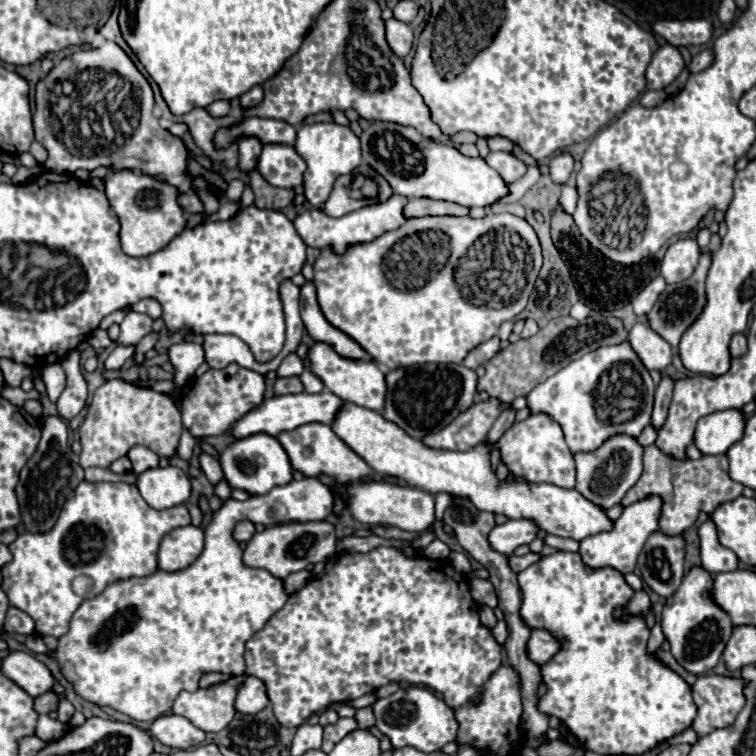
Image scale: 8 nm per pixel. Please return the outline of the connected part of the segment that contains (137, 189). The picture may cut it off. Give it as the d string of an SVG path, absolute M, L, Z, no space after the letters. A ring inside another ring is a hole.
M132 170L112 172L104 180L106 180L106 196L122 226L120 230L122 250L128 256L150 256L166 248L170 240L176 238L186 228L186 216L182 206L178 204L176 186Z

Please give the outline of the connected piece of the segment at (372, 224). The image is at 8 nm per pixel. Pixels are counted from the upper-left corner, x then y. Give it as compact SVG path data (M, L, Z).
M394 194L388 202L380 202L380 206L364 206L364 210L356 210L352 214L346 214L344 218L332 218L332 216L326 216L320 208L310 208L310 210L302 212L300 216L296 216L294 226L296 226L300 238L304 240L306 246L312 246L318 250L330 248L336 254L344 254L348 250L348 246L372 242L380 234L384 234L388 230L396 230L398 226L402 226L406 222L406 218L402 214L404 202L406 202L404 196Z

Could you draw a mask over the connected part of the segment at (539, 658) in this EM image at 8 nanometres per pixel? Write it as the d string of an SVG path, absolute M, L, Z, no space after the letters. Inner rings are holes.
M544 628L532 630L532 638L528 642L528 654L534 662L540 662L540 664L548 662L560 648L562 648L562 642L550 630L544 630Z

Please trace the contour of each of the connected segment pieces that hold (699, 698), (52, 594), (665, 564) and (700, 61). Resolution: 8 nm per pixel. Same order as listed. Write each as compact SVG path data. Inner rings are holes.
M698 676L696 684L692 686L692 696L694 696L694 704L698 706L698 714L692 722L692 728L698 732L698 736L706 736L716 728L724 728L730 726L738 712L744 708L744 680L742 678L728 678L728 676Z
M82 482L74 496L64 502L54 528L44 538L34 538L34 532L22 532L8 546L12 562L2 566L2 590L10 606L24 610L34 620L38 636L60 638L68 632L72 614L86 598L98 596L112 582L154 574L162 536L188 524L186 506L154 510L132 484ZM78 576L92 580L88 596L74 594L72 582Z
M654 532L638 556L638 568L652 592L670 598L684 578L684 538Z
M702 50L700 54L696 54L694 58L692 58L692 62L690 62L690 72L702 72L704 68L708 68L710 64L714 62L714 54L712 54L712 50Z

